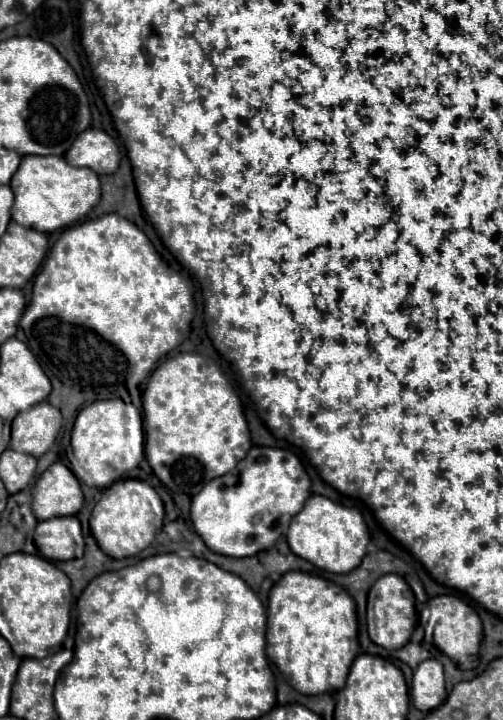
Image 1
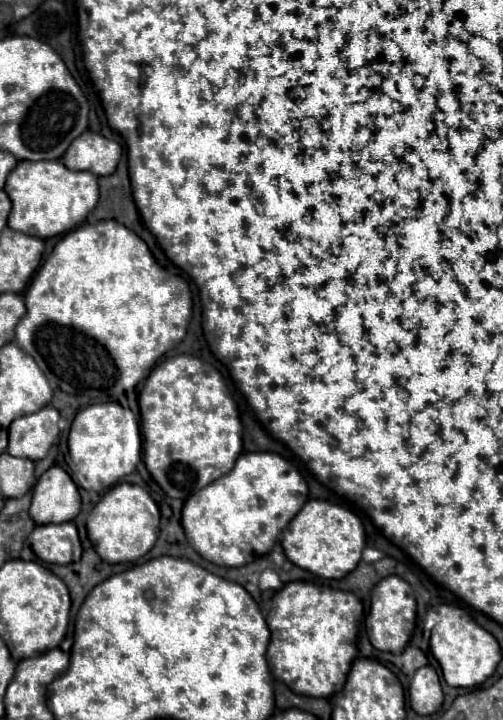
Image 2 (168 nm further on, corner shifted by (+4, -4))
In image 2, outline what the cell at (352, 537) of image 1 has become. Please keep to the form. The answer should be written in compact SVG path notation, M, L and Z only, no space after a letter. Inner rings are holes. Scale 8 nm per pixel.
M309 499L295 515L291 525L287 525L287 529L283 531L281 543L289 561L299 565L301 569L307 569L323 579L341 579L351 573L361 561L365 533L361 519L353 511L329 501Z

